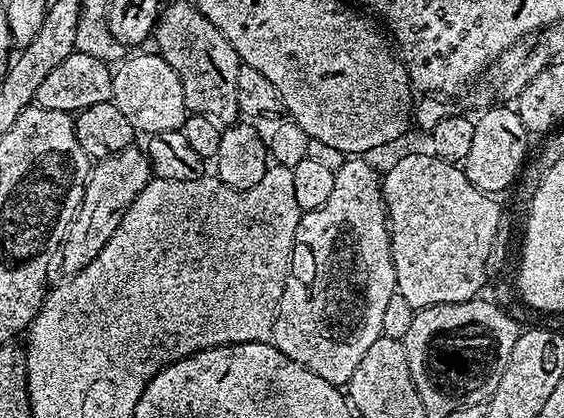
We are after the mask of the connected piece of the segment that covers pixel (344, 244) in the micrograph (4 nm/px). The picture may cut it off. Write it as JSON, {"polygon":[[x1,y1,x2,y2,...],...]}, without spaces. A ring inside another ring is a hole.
{"polygon":[[346,158,338,172,334,173,332,194,328,197,328,202,324,202,324,206,320,206,320,210,303,212,299,215,294,249,290,255,290,275,286,278,284,294,278,303,278,313,272,337,272,343,280,350,280,354,288,354,288,358,292,358,292,362,300,362,300,366,304,366,304,370,312,370,312,374,324,378,324,382,339,386,349,385,352,374,356,374,356,366,360,366,360,361,363,360,367,350,372,347,372,342,376,342,376,338,382,335,384,309,388,306,388,298,396,295,398,287,396,270,392,262,392,250,390,249,390,226,386,214,386,203,382,200,380,172,377,172,366,160,369,159]]}

